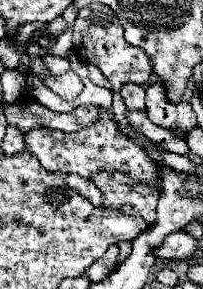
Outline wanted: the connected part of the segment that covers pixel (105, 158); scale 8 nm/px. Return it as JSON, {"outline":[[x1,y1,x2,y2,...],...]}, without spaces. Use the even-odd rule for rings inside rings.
{"outline":[[102,110,102,118,98,118,98,122,94,122,94,126,88,126,86,130,66,134,62,130,34,128,24,134,24,142,26,142,26,148,40,160,40,164,46,170,56,172,56,174,76,172,82,178,90,180,90,176,96,174,98,170,114,168,114,170,128,174,130,178,136,178,138,182,158,182,160,184,158,162,150,160,148,154,140,146,136,146,128,136,122,134,106,110]]}

